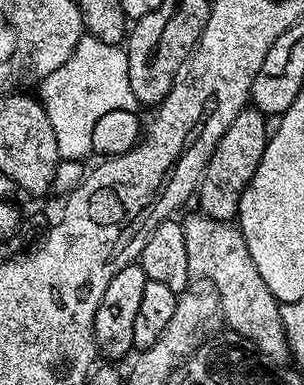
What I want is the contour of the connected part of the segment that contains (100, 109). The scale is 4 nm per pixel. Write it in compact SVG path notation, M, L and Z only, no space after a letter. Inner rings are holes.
M85 34L78 46L74 46L74 54L70 54L54 74L39 81L38 99L62 145L63 159L84 160L92 152L92 124L98 122L102 114L110 114L110 110L137 111L138 103L127 73L127 56L120 44L107 44Z

